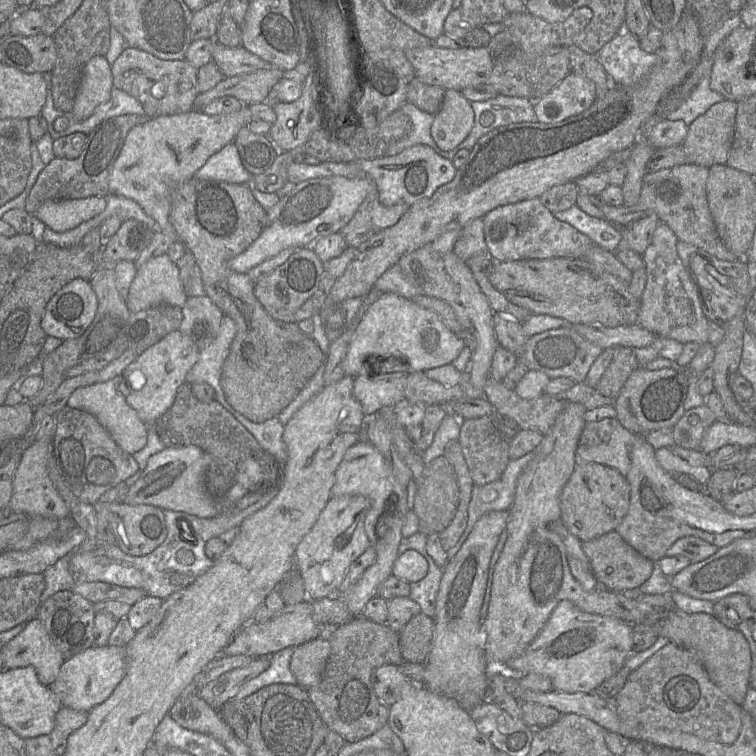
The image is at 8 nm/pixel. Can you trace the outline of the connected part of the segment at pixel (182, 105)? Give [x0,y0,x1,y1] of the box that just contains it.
[111,47,198,118]

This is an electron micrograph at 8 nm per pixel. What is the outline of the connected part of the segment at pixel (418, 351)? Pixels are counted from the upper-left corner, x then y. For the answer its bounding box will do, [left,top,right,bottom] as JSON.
[343,293,465,377]

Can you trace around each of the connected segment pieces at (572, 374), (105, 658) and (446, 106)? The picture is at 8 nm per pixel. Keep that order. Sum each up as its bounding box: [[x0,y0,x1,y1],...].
[[518,326,604,382],[50,646,126,713],[431,89,474,151]]

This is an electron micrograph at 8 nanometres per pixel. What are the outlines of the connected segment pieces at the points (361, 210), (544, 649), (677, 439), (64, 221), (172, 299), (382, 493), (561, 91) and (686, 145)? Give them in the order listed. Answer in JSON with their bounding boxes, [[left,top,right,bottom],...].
[[339,179,411,248],[505,600,632,693],[671,404,716,449],[33,197,106,232],[126,254,188,312],[331,440,391,546],[534,73,596,122],[682,99,737,168]]

